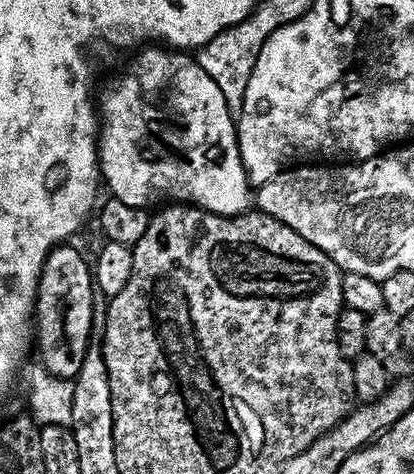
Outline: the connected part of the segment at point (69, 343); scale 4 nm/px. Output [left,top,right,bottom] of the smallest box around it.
[35,245,95,380]

